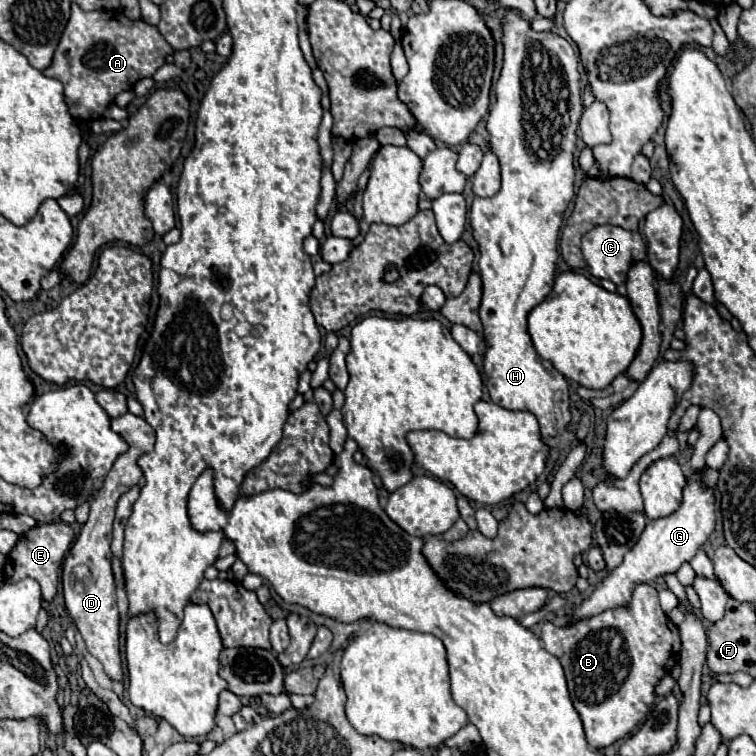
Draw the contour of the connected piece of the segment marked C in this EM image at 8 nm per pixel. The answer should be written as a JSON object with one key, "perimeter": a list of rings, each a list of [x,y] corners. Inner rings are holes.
{"perimeter":[[[600,225],[600,227],[594,227],[592,231],[588,231],[582,237],[582,253],[584,253],[584,259],[588,263],[590,273],[594,277],[610,279],[616,285],[626,283],[628,271],[634,263],[646,261],[646,245],[644,245],[644,239],[640,237],[640,233],[626,231],[626,229],[614,227],[614,225]]]}

